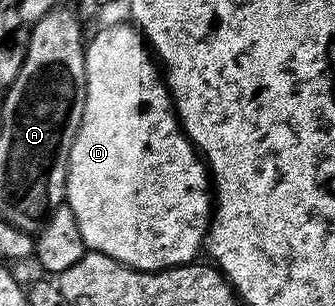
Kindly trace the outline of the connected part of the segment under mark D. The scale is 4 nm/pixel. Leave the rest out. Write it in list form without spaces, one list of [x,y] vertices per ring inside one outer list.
[[[130,23],[127,24],[111,24],[108,28],[101,29],[92,40],[90,37],[86,41],[85,110],[81,118],[81,126],[77,130],[77,134],[73,138],[73,146],[69,150],[65,203],[73,210],[73,214],[77,218],[77,226],[81,230],[83,243],[90,251],[109,254],[109,258],[117,258],[117,262],[127,264],[139,272],[159,272],[162,268],[176,268],[182,264],[192,263],[198,257],[195,255],[198,254],[199,248],[201,252],[204,247],[209,231],[209,217],[213,212],[213,196],[209,191],[209,169],[201,159],[195,145],[187,139],[187,133],[183,131],[179,123],[179,118],[175,114],[175,105],[164,77],[161,75],[156,61],[149,55],[148,45],[145,43],[140,29]]]

